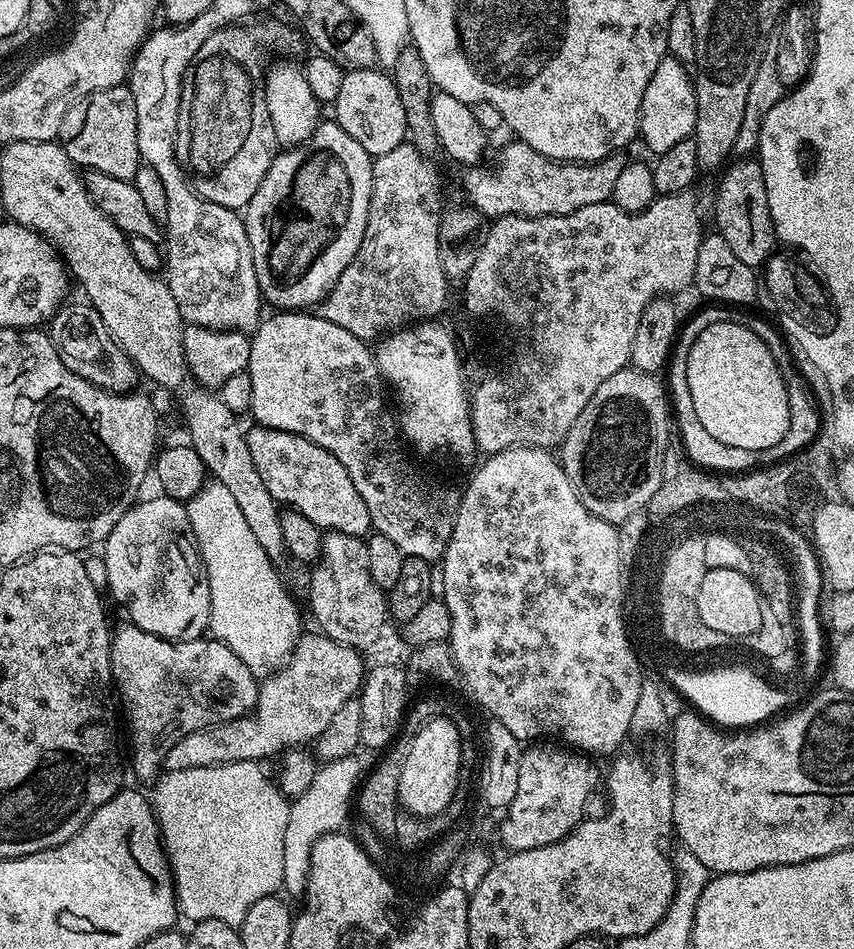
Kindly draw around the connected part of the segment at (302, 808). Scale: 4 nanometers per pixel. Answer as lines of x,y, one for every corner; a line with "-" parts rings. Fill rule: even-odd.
353,754
346,758
334,758
321,763
314,774
314,782
310,782
307,790
301,796
295,797
288,805
286,835
282,845
282,874
284,875
283,891
285,893
289,892
289,894
287,893
289,897
300,898
304,895
304,887
308,884
310,854
314,854
314,844
326,834
341,831
345,827
343,824
348,820
348,804
350,808
362,779
362,768
360,772
358,757
359,755

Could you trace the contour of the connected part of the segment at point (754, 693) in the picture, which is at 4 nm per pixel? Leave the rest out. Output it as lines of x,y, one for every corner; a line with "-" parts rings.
726,670
704,676
686,675
686,684
690,694
686,702
711,723
730,730
758,726
789,707
784,691
768,687
762,678
748,686
748,674
740,670

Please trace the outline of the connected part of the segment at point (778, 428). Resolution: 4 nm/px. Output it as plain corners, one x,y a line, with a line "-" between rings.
721,318
718,322
714,322
714,326
706,326
706,330
702,330
702,334
699,335
699,344
695,344
692,348
692,364
688,364
688,380
692,380
690,398
694,402
694,414
698,414
698,422
702,422
702,426
706,426
706,434
718,438
718,442
722,442
726,446
738,446
742,450
758,450
759,452
770,446
778,446
778,442
782,442
782,438
790,426
788,387
784,385
782,374
778,370
776,360
766,346
766,342
762,342
762,338
758,338
755,327
748,325
747,328
744,324
735,324
728,318

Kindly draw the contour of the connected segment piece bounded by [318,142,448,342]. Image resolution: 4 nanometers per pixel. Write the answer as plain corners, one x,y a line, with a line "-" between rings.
410,142
394,146
394,150
390,150
390,154
382,154
373,159
372,197
370,198
368,217
366,218
366,230
362,234
362,242
358,246
358,250
354,254
350,266
346,266
346,270
342,270
342,278
338,278
334,290
330,290
328,297
318,306
319,315
326,317
330,322
334,322
334,326
342,326
342,330
350,330
350,334
354,334
354,338
365,342
376,342
389,332
394,332
421,322
431,321
433,318
439,317
436,315
443,310
444,303
448,300
448,292
444,289
446,287
444,271
442,270
442,262
440,261
438,246
436,245
438,216
436,220
436,212
432,209
436,204
436,199
440,196
440,172
431,164
432,162
429,157
420,153

